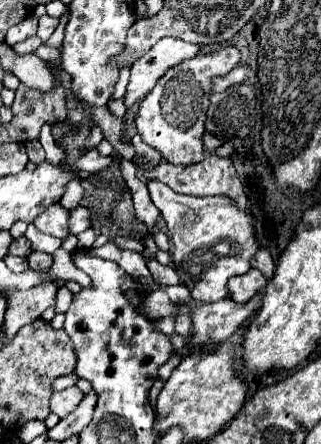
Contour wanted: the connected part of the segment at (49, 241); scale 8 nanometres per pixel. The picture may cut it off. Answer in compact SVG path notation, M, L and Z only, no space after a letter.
M33 222L28 224L25 236L31 241L33 251L53 254L62 244L62 240L38 231Z

